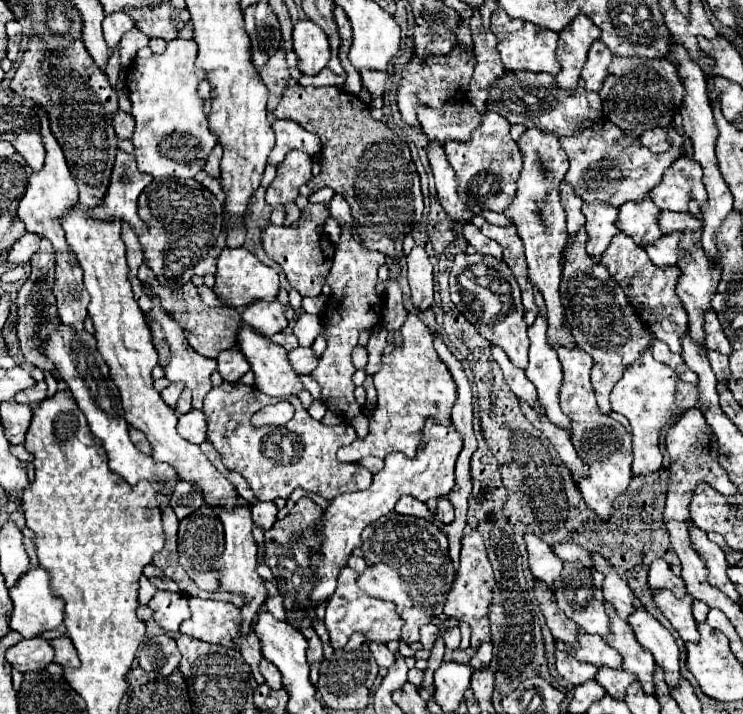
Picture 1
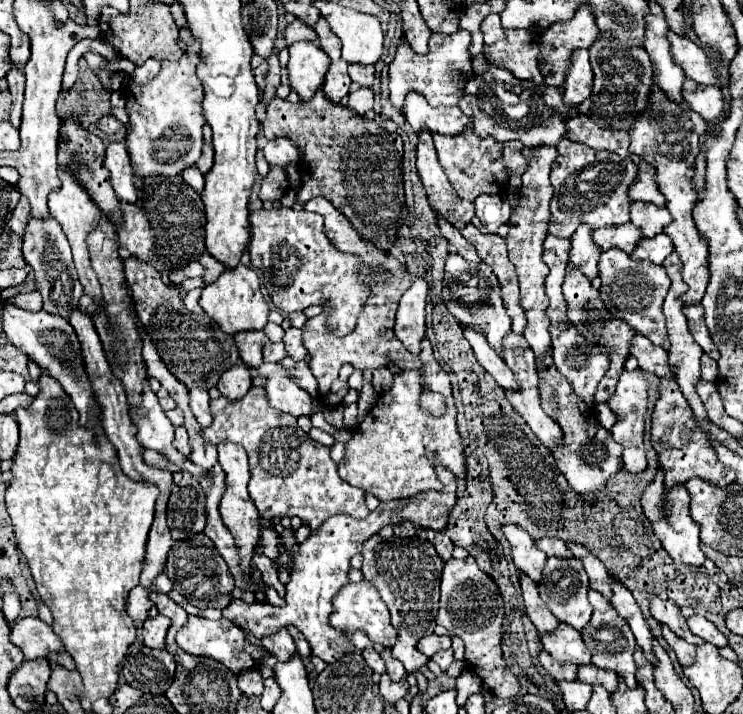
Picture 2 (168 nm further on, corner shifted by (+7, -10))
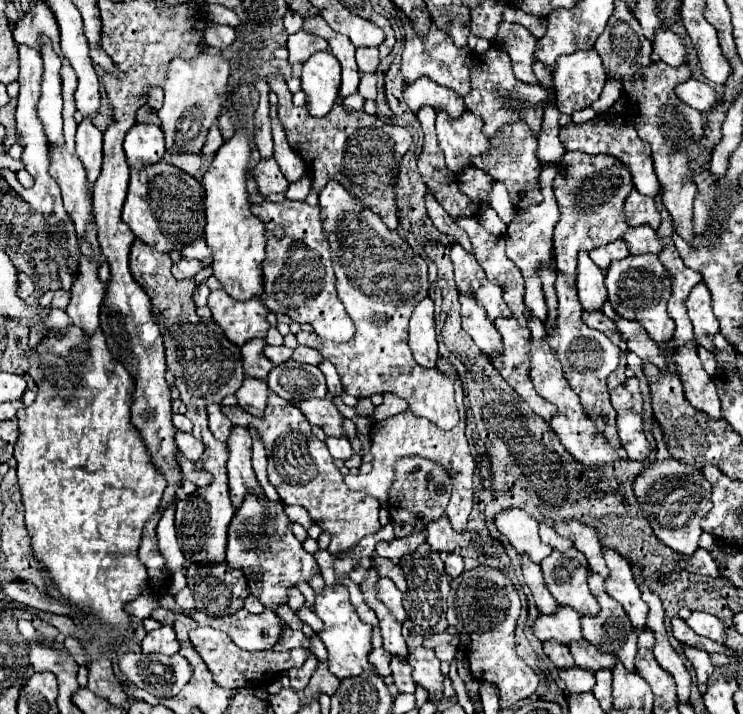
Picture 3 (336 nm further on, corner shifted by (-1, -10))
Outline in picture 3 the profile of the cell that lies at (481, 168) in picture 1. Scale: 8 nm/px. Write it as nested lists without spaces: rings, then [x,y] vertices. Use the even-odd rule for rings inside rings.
[[[438,112],[436,134],[446,156],[446,166],[454,174],[462,174],[464,168],[474,166],[472,158],[490,148],[488,138],[482,134],[482,120],[468,112],[458,120],[450,120],[446,112]]]

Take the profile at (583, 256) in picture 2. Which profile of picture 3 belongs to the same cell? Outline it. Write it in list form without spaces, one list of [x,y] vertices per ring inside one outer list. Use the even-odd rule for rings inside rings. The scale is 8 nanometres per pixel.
[[[588,252],[578,254],[578,276],[576,276],[576,288],[578,298],[584,310],[602,310],[606,304],[606,286],[604,286],[602,272],[588,256]]]

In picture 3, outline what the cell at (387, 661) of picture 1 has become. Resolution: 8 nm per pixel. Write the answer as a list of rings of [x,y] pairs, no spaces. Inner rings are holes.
[[[374,648],[370,652],[368,660],[370,660],[370,664],[376,668],[376,672],[380,676],[388,676],[390,674],[390,660],[392,660],[392,656],[384,648]]]

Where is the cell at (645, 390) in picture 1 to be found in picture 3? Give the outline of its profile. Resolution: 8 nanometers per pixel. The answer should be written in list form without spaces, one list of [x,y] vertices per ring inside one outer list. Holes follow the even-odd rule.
[[[626,378],[618,388],[610,390],[610,398],[618,412],[618,436],[628,452],[628,458],[644,462],[650,456],[650,442],[646,440],[642,428],[644,396],[640,392],[638,378]]]

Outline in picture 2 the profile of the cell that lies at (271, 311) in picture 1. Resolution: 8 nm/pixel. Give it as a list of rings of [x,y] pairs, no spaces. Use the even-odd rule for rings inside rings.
[[[254,330],[254,332],[238,332],[234,340],[240,352],[240,360],[248,368],[258,368],[262,364],[262,348],[270,342],[268,336],[262,330]]]

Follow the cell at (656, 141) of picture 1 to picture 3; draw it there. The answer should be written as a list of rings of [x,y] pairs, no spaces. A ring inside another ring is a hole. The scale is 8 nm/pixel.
[[[654,62],[652,66],[638,70],[638,74],[634,76],[634,80],[630,80],[630,82],[624,84],[626,86],[624,92],[626,92],[626,96],[630,96],[630,108],[634,108],[634,112],[632,112],[632,124],[636,126],[638,136],[652,146],[654,170],[656,170],[656,176],[658,176],[660,186],[662,186],[662,204],[666,206],[666,210],[672,216],[676,234],[680,234],[692,246],[692,242],[696,238],[694,228],[692,228],[692,206],[694,206],[694,196],[696,196],[698,188],[696,188],[696,184],[692,180],[694,170],[690,166],[692,164],[706,166],[708,164],[708,152],[702,146],[702,140],[704,140],[704,120],[702,120],[702,114],[698,110],[690,108],[688,104],[682,104],[682,100],[678,100],[678,96],[674,92],[674,88],[678,84],[686,82],[688,78],[690,78],[690,68],[686,64],[684,66],[678,66],[678,68],[672,68],[668,64]]]

